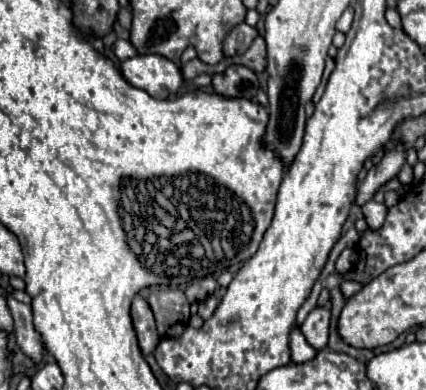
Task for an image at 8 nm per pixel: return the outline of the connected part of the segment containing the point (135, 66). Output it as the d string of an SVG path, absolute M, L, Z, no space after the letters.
M138 54L134 58L128 58L122 62L120 72L130 84L146 90L150 96L160 100L176 94L184 80L180 66L158 54Z

